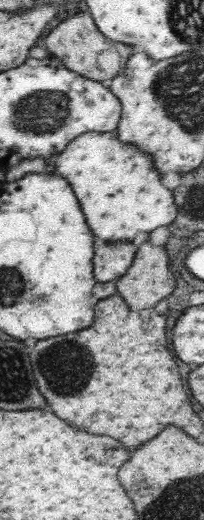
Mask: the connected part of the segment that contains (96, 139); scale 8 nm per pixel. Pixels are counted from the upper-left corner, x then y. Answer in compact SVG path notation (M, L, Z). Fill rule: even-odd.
M117 130L77 135L58 154L55 164L57 172L71 182L93 234L103 240L138 242L159 226L171 224L177 216L175 195L161 184L161 171L157 170L155 158L137 144L123 142Z

